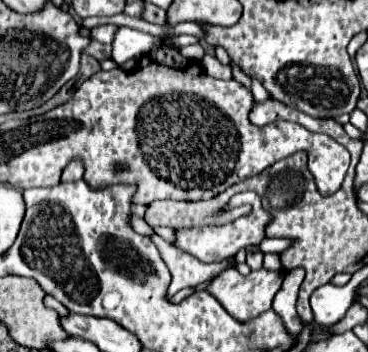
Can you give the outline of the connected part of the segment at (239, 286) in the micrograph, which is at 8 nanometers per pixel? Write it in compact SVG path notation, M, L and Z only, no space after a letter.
M259 269L246 276L237 271L225 271L207 287L207 291L219 299L229 315L237 321L247 321L271 307L281 281L283 273L279 271Z

